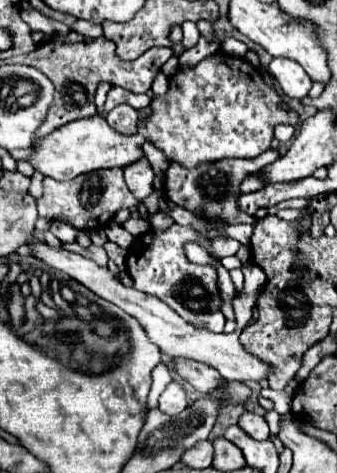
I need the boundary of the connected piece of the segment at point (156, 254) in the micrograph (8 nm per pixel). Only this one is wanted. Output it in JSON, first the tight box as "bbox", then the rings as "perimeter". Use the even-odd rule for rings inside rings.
{"bbox":[127,224,225,332],"perimeter":[[[171,224],[165,230],[151,228],[145,234],[137,236],[129,246],[127,254],[127,272],[133,278],[133,286],[145,294],[153,294],[171,306],[183,320],[197,328],[209,328],[211,332],[223,332],[225,316],[221,312],[221,294],[217,284],[217,268],[211,264],[193,264],[185,256],[185,244],[195,242],[211,252],[211,238],[205,238],[193,226]]]}

